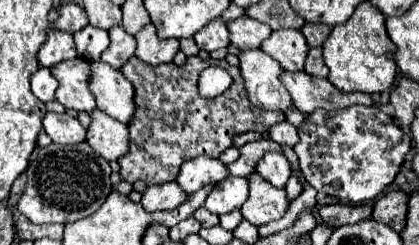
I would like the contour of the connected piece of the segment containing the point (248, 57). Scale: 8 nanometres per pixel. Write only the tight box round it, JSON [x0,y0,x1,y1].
[240,50,292,110]

